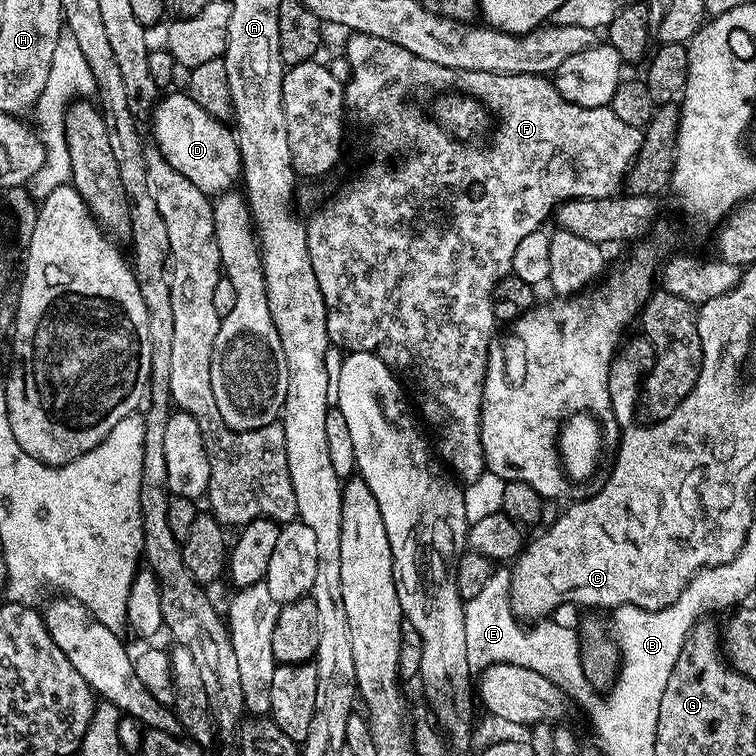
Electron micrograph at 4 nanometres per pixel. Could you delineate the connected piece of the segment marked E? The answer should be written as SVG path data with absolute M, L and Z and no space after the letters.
M504 566L497 567L486 586L479 594L465 601L464 621L466 622L466 650L468 668L481 672L494 664L512 663L534 670L534 652L538 650L538 629L535 626L522 630L519 619L513 614L510 594L512 574Z

